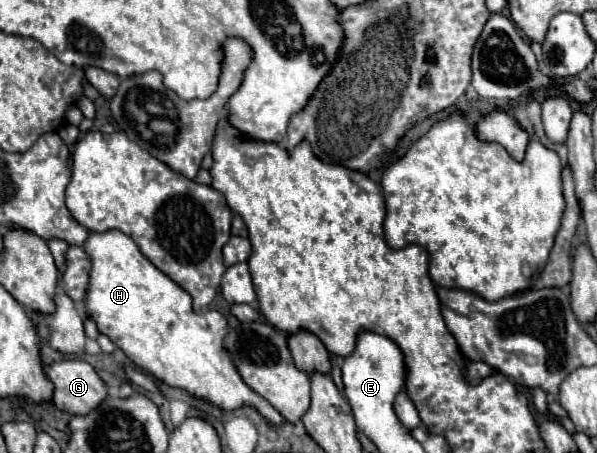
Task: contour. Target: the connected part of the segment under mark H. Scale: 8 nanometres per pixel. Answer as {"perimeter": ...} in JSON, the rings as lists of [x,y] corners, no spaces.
{"perimeter":[[[121,231],[107,233],[89,233],[89,239],[83,247],[91,257],[91,279],[87,293],[87,315],[97,323],[99,331],[105,333],[123,353],[145,373],[153,375],[157,381],[163,381],[169,387],[179,387],[191,393],[195,399],[207,401],[221,411],[235,411],[241,407],[253,407],[259,415],[271,425],[283,425],[283,417],[275,411],[265,399],[261,399],[253,389],[245,385],[241,375],[237,375],[237,367],[233,367],[233,359],[229,359],[229,351],[225,351],[225,335],[229,333],[227,319],[215,311],[193,311],[191,295],[177,287],[163,271],[159,271],[145,255],[141,255],[139,247]]]}

